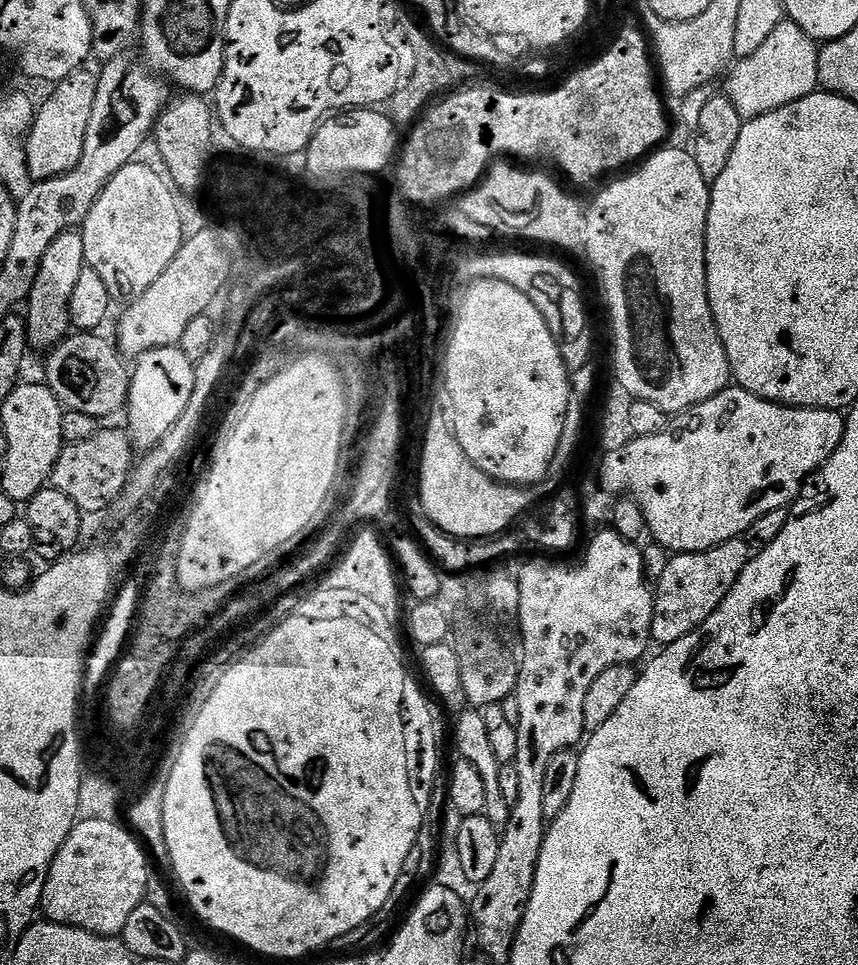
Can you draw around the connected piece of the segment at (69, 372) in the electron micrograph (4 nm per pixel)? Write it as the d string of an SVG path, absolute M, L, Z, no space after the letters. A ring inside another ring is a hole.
M90 332L69 335L58 344L48 360L46 383L69 412L97 418L123 413L128 402L130 368L123 364L117 345Z

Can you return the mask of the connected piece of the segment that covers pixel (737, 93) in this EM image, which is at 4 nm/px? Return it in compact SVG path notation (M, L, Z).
M781 21L774 34L754 54L743 57L729 73L726 96L743 121L756 120L794 101L808 97L819 87L819 47L797 24Z

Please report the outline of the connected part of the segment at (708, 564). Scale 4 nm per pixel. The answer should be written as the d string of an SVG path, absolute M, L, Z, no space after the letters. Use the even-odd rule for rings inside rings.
M737 538L719 544L708 552L681 552L673 555L666 566L666 574L655 589L656 613L652 623L652 639L658 645L676 644L695 628L703 629L715 616L724 599L748 569L754 552L748 549L747 539Z

